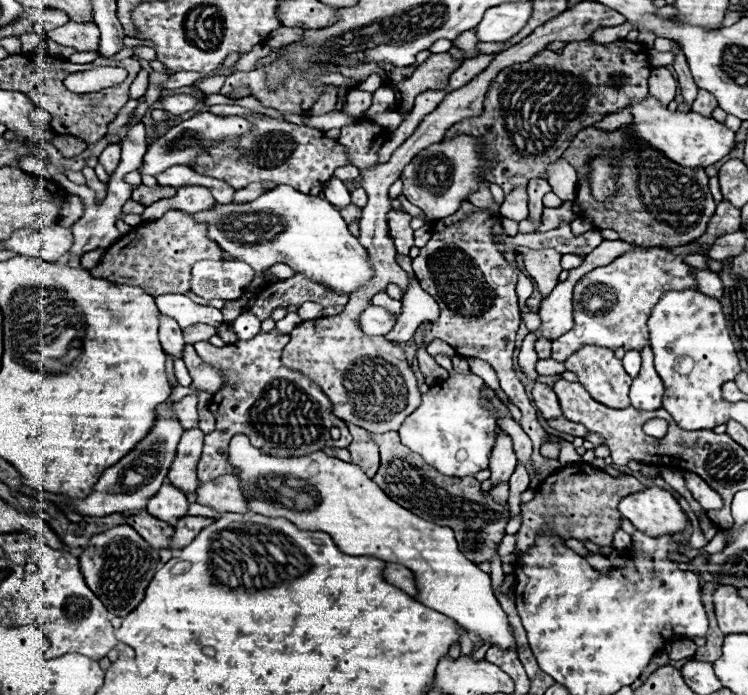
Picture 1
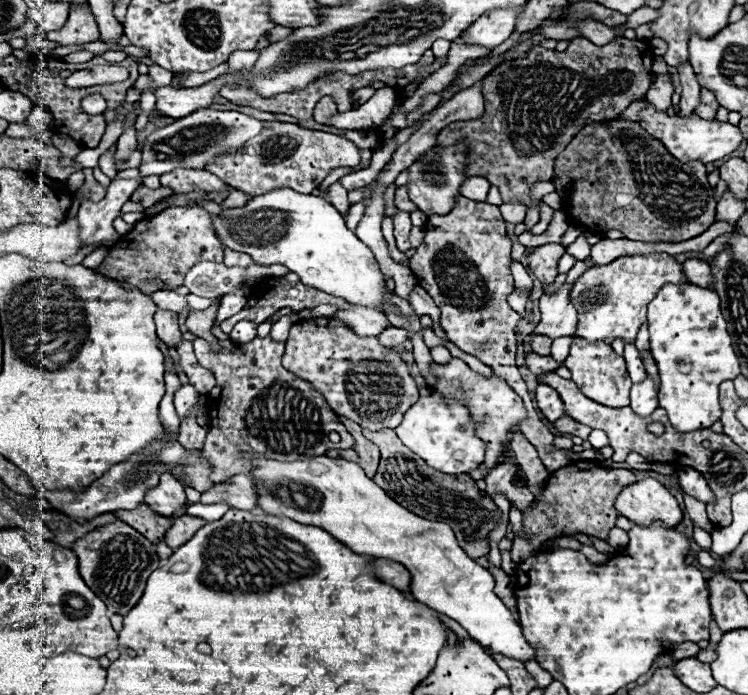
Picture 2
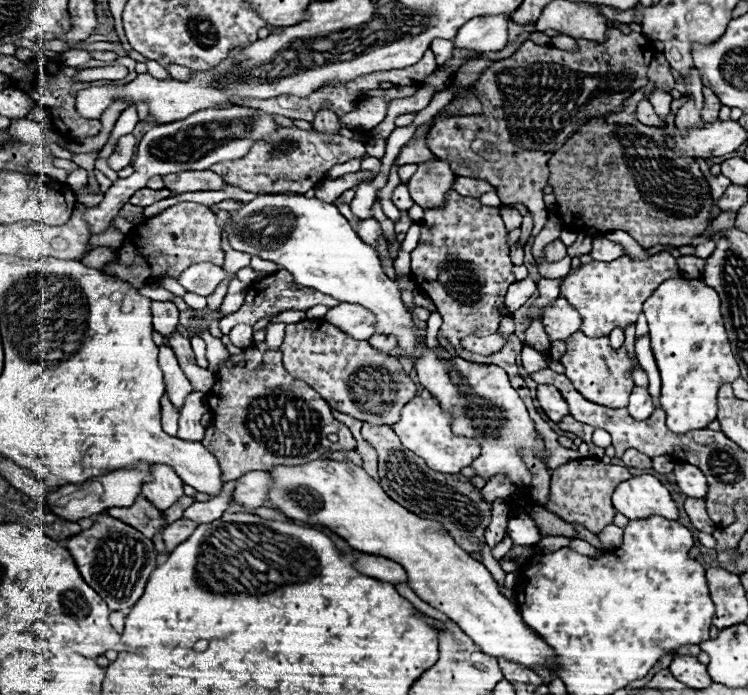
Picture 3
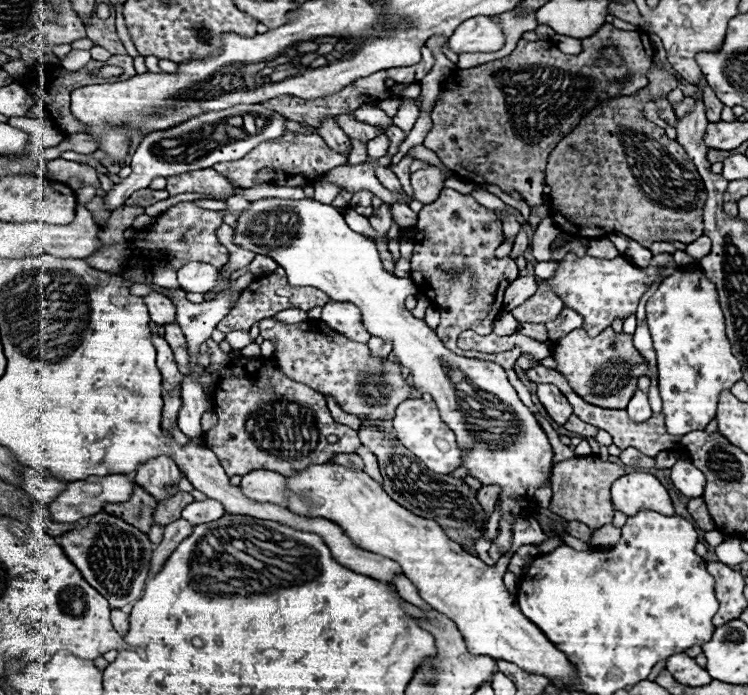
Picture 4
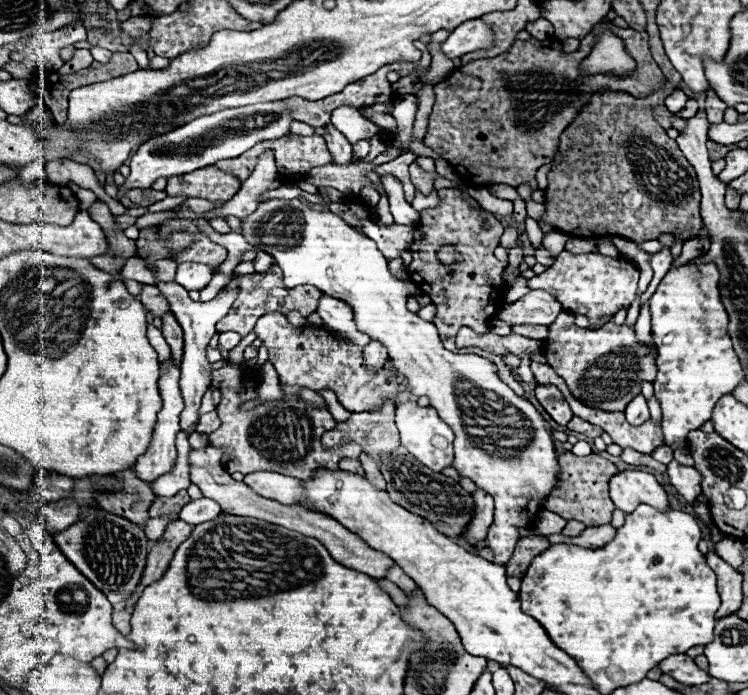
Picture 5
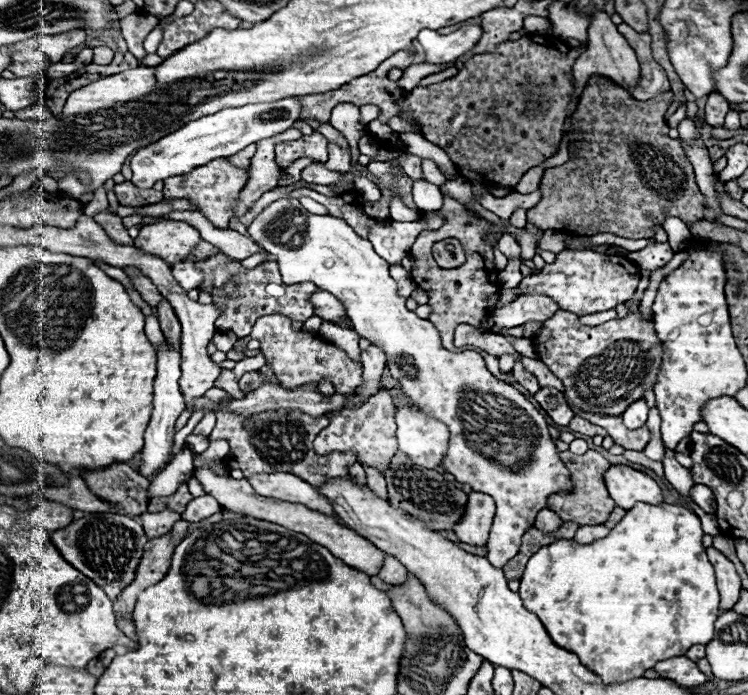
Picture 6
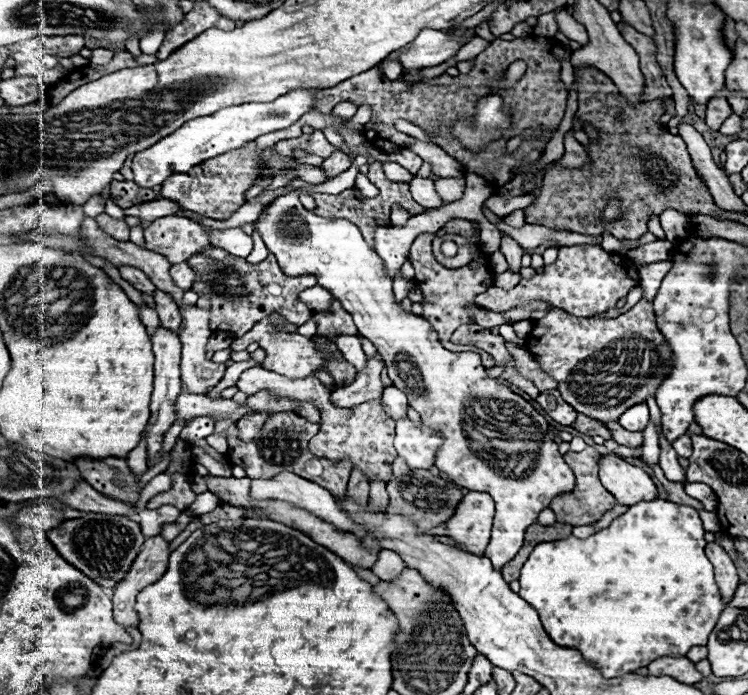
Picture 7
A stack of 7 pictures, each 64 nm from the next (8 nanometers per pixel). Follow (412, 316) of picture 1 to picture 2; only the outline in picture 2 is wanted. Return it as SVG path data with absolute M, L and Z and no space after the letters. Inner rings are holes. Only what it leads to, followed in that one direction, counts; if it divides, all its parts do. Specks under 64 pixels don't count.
M416 286L416 288L412 290L412 294L410 294L410 300L408 300L408 302L412 304L412 308L416 310L416 314L418 314L418 316L428 314L428 316L432 316L432 320L438 320L438 318L440 318L440 310L438 310L438 306L436 306L436 304L434 304L434 300L426 294L426 290L424 290L424 288ZM390 326L390 328L386 328L382 334L378 334L376 338L378 338L378 342L380 342L382 346L386 346L386 348L394 348L394 346L402 344L404 340L408 340L410 334L408 334L408 330L404 330L404 328Z

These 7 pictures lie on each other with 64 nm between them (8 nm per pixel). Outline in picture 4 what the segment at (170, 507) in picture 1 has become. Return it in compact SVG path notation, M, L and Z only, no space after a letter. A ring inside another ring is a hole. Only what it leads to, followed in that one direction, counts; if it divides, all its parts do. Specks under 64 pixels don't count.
M162 454L162 456L156 456L152 460L142 462L136 470L134 480L146 492L150 492L156 500L166 500L166 498L172 496L172 494L166 492L166 486L176 484L178 478L180 478L180 470L178 470L178 466L174 466L172 456Z

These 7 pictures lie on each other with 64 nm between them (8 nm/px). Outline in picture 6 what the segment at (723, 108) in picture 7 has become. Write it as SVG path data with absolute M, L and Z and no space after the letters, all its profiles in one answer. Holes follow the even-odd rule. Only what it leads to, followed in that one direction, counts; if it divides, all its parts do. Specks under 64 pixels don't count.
M712 92L706 100L706 122L714 128L722 126L724 124L724 116L730 112L730 102L718 94L718 92Z

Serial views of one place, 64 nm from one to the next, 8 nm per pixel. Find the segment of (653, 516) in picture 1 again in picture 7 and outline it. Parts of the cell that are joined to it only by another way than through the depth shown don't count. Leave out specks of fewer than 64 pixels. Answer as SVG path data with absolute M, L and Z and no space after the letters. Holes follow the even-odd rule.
M616 454L600 456L600 480L618 504L630 506L638 500L654 500L658 496L654 480L642 468L628 464Z

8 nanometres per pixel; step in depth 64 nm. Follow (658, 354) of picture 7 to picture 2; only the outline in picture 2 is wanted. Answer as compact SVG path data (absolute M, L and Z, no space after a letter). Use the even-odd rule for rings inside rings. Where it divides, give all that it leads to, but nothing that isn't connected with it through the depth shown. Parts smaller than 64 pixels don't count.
M574 338L570 346L570 354L564 360L564 366L570 370L572 380L578 384L578 388L594 402L610 406L610 408L622 408L628 406L628 392L632 386L632 380L626 372L626 360L624 356L618 356L610 344L606 342L588 342L582 338Z

